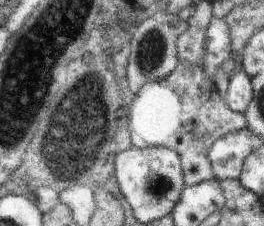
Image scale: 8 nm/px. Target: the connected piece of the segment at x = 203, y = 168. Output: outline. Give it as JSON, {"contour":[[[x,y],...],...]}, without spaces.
{"contour":[[[180,61],[178,66],[162,80],[146,82],[136,94],[130,106],[130,136],[132,146],[137,149],[146,147],[166,147],[175,150],[181,158],[181,169],[186,185],[197,185],[207,181],[214,175],[208,161],[208,151],[213,142],[232,131],[239,131],[247,126],[244,114],[233,111],[222,98],[213,80],[209,80],[203,72],[202,61],[191,65]]]}

